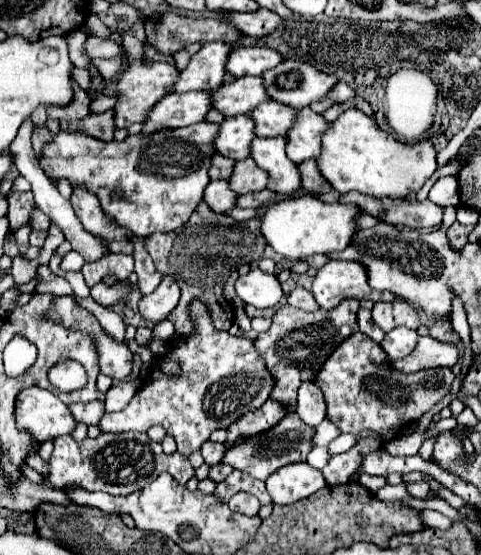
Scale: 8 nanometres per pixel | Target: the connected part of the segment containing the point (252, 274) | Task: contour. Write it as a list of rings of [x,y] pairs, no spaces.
[[[251,267],[247,275],[237,279],[235,291],[247,305],[255,305],[259,309],[275,307],[283,297],[279,279],[275,275],[263,273],[257,267]]]

